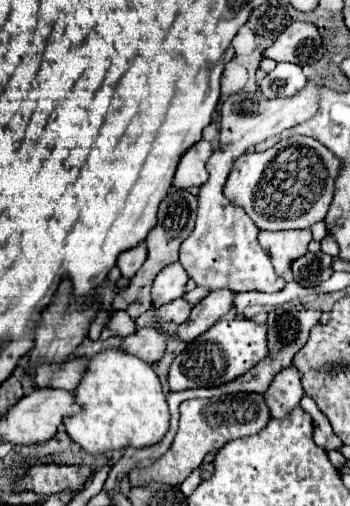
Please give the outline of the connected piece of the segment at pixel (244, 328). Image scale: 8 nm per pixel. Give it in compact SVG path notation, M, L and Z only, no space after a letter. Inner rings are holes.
M219 320L207 332L197 336L187 344L183 352L175 356L169 366L167 386L171 392L183 392L189 388L201 386L221 386L231 382L235 376L247 372L251 366L261 362L267 356L267 328L259 326L253 320Z

